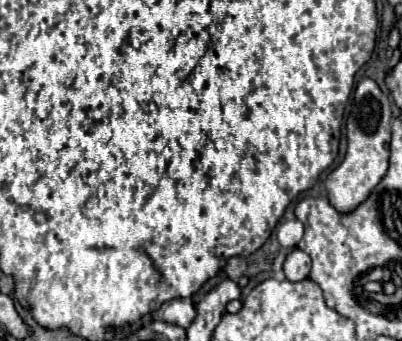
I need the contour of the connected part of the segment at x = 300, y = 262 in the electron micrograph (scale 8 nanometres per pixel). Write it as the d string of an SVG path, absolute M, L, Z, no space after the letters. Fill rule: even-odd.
M294 248L284 260L284 274L288 280L304 280L310 274L310 256L300 248Z

